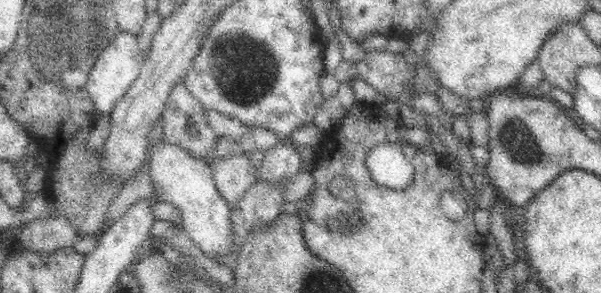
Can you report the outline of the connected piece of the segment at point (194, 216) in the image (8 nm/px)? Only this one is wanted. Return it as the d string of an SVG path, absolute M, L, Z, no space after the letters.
M160 137L156 147L152 147L149 155L155 194L182 212L181 229L188 233L188 237L206 257L226 263L226 257L234 255L236 251L236 230L232 224L230 208L220 197L213 174L201 159L188 155L173 145L167 145L163 142L163 137Z

